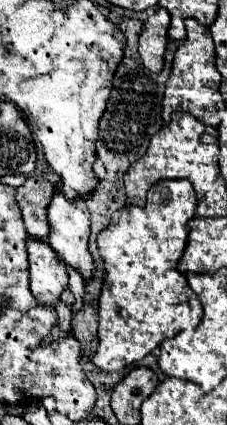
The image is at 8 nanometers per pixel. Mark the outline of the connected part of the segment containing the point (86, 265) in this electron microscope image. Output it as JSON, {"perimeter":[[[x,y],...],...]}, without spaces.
{"perimeter":[[[56,191],[56,195],[52,197],[52,203],[48,207],[48,221],[50,221],[50,237],[48,237],[48,245],[54,249],[56,257],[66,265],[76,269],[84,283],[88,283],[92,279],[92,273],[96,269],[94,259],[88,251],[88,237],[90,237],[90,211],[86,207],[86,203],[82,201],[68,201],[64,199],[64,195],[60,191]]]}

